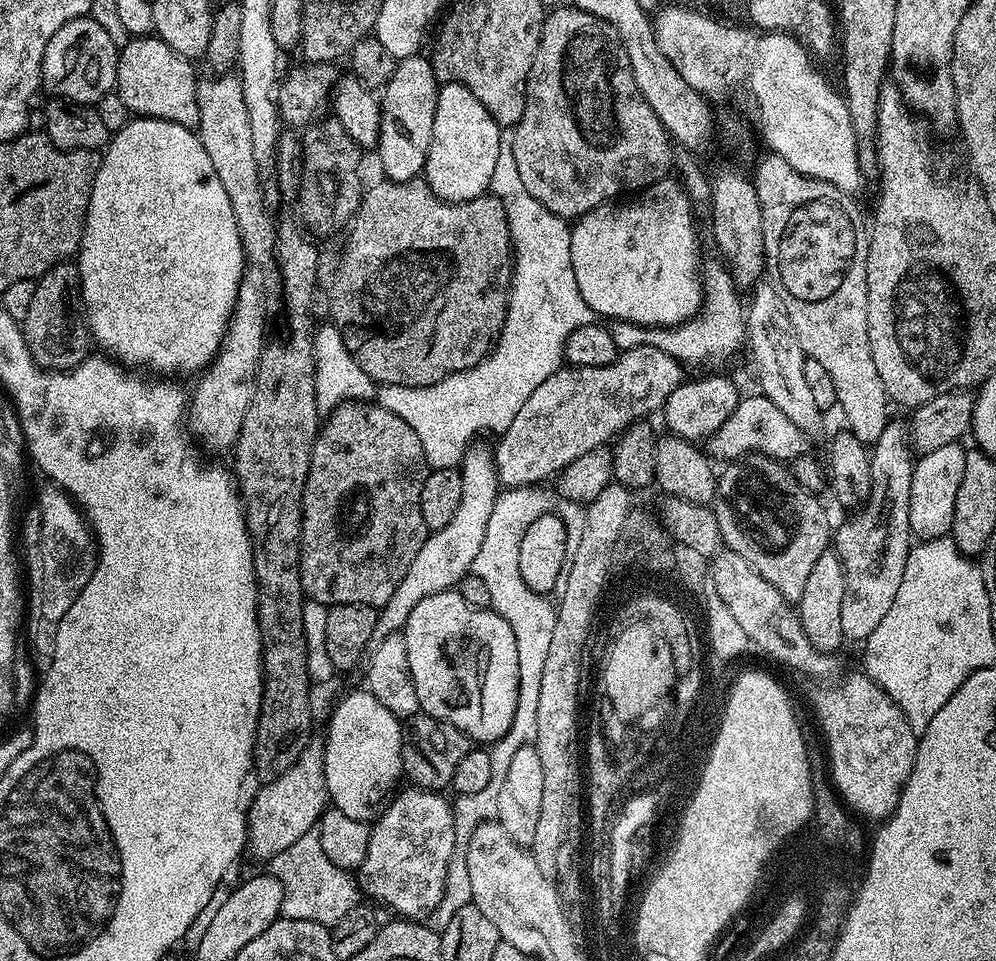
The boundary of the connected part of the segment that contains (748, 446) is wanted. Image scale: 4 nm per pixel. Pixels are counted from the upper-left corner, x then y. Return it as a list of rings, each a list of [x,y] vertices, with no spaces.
[[[762,394],[755,395],[741,398],[734,408],[734,414],[730,414],[730,418],[716,433],[707,437],[706,452],[713,461],[735,462],[755,454],[769,456],[781,462],[793,462],[809,451],[810,437],[798,430],[798,426],[794,426],[794,422],[790,422],[790,418],[786,418],[786,414],[782,414],[782,410],[778,410],[778,406],[770,402],[770,398]]]

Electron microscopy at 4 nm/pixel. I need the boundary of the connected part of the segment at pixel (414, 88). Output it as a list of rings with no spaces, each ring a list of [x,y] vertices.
[[[427,55],[408,56],[397,63],[394,74],[379,97],[381,126],[378,143],[380,168],[389,180],[406,182],[415,180],[424,171],[430,138],[434,134],[434,110],[438,81]]]

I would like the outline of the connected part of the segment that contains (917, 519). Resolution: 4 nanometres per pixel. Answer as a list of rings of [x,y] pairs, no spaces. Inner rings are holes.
[[[963,443],[930,450],[915,461],[910,482],[910,526],[917,541],[937,540],[951,533],[954,498],[958,498],[958,486],[962,486],[962,470],[966,470],[966,448]]]

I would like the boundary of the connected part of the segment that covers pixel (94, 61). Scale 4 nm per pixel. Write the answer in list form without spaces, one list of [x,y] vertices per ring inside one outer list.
[[[90,18],[71,20],[66,26],[62,26],[62,30],[58,30],[58,34],[54,34],[54,38],[50,38],[50,42],[46,46],[42,73],[43,83],[52,91],[53,97],[70,100],[73,104],[95,106],[107,92],[115,89],[117,55],[118,46],[110,38],[110,34],[106,34],[106,30],[102,30],[102,26],[98,26],[98,22],[94,22]]]

